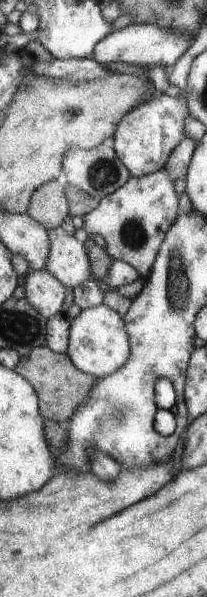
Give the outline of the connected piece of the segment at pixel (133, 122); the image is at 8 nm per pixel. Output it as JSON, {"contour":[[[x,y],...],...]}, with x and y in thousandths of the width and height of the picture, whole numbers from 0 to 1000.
{"contour":[[[763,156],[720,169],[662,174],[594,196],[556,226],[536,229],[536,245],[633,293],[696,295],[768,286],[797,280],[831,253],[894,233],[889,209],[913,193],[894,156],[841,162]]]}

